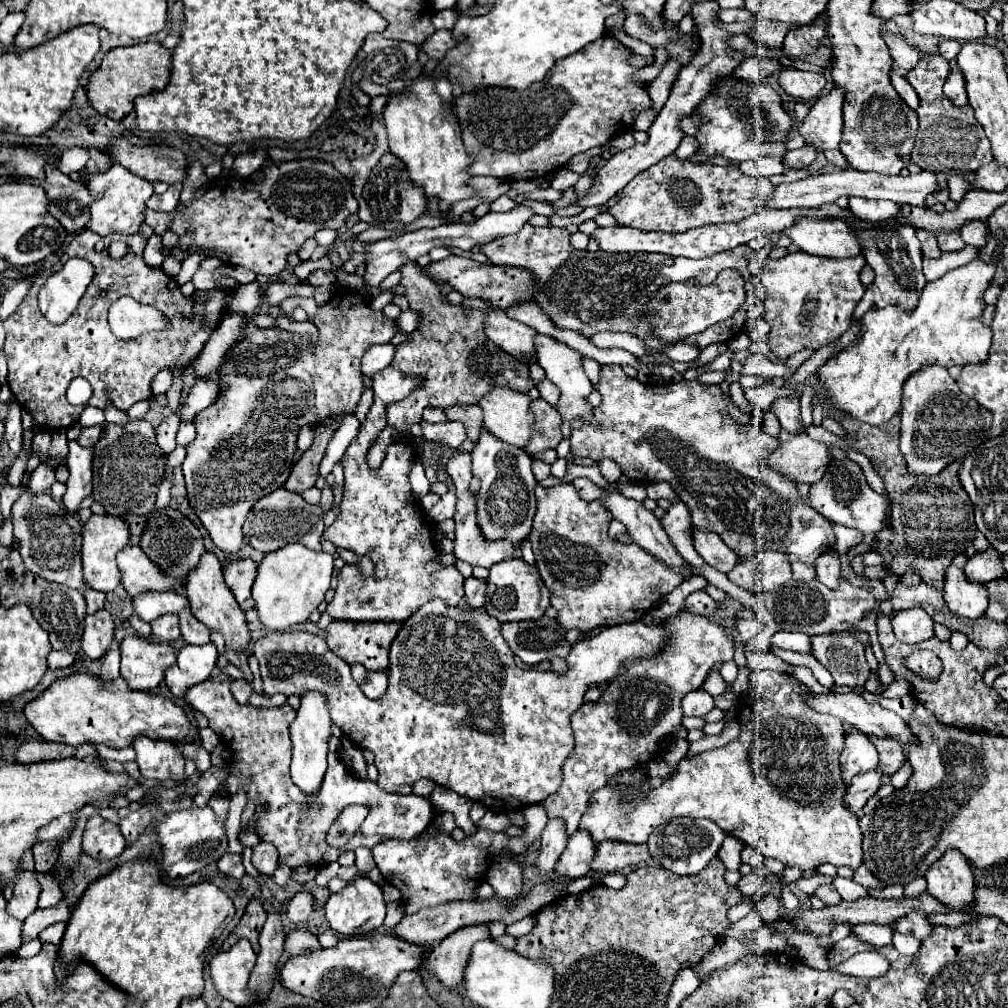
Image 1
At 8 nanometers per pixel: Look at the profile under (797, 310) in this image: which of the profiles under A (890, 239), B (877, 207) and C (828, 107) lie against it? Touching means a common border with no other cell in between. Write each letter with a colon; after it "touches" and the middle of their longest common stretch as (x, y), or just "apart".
A: touches (858, 302)
B: apart
C: apart

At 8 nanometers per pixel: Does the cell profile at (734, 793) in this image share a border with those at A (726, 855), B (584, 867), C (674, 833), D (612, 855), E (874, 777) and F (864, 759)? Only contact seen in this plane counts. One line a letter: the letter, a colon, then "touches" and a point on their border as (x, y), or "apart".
A: touches (735, 838)
B: touches (590, 834)
C: touches (691, 817)
D: touches (622, 841)
E: touches (848, 805)
F: touches (840, 755)

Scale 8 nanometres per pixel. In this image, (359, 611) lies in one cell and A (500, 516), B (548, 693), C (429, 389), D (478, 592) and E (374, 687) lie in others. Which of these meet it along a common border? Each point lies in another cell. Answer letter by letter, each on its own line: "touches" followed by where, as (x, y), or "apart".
A: apart
B: touches (431, 600)
C: touches (401, 398)
D: touches (463, 590)
E: apart

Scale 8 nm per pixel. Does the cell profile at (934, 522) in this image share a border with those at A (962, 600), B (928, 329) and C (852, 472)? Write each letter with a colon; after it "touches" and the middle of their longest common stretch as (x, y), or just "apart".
A: touches (943, 577)
B: touches (868, 423)
C: touches (889, 517)

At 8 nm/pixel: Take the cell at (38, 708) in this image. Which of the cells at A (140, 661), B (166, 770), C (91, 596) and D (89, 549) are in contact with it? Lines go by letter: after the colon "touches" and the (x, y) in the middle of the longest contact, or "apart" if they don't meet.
A: touches (133, 688)
B: touches (154, 738)
C: apart
D: apart

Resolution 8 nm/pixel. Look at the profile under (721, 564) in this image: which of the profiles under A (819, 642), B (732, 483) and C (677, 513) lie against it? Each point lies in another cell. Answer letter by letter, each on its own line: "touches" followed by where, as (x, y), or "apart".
A: apart
B: touches (718, 536)
C: touches (694, 546)

